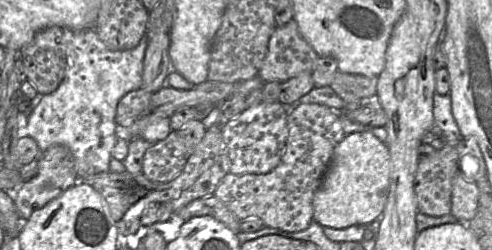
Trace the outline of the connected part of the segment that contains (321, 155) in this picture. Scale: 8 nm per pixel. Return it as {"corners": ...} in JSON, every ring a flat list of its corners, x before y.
{"corners":[[297,103,288,112,285,150,276,168,266,174,226,174,214,195,239,219,260,218,266,227,287,232,306,230,313,218,313,198,331,162,335,147,344,139,340,110]]}

